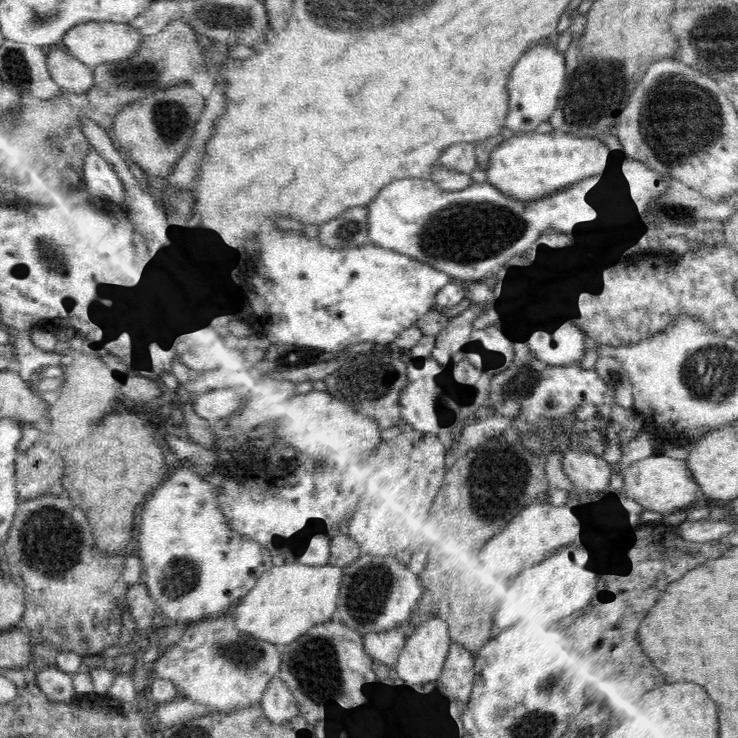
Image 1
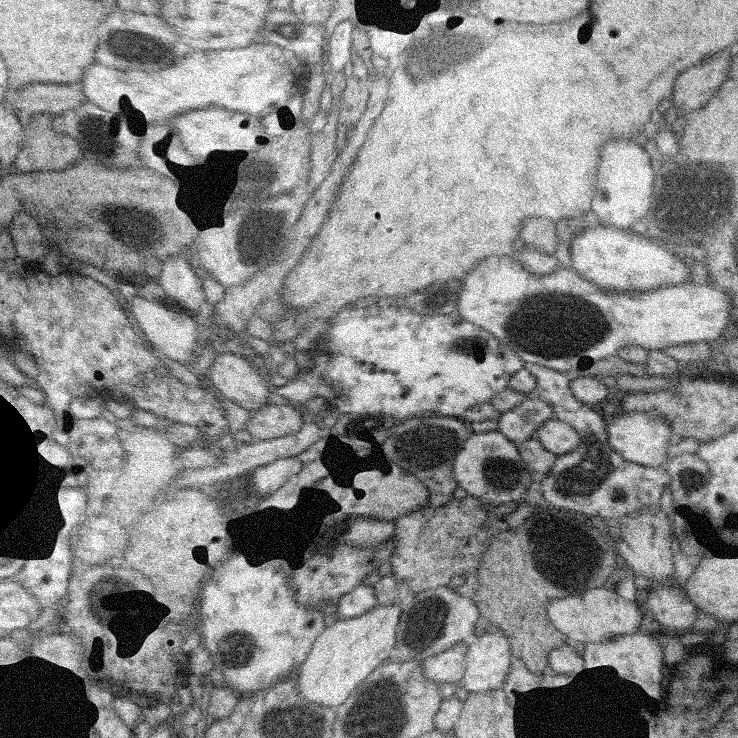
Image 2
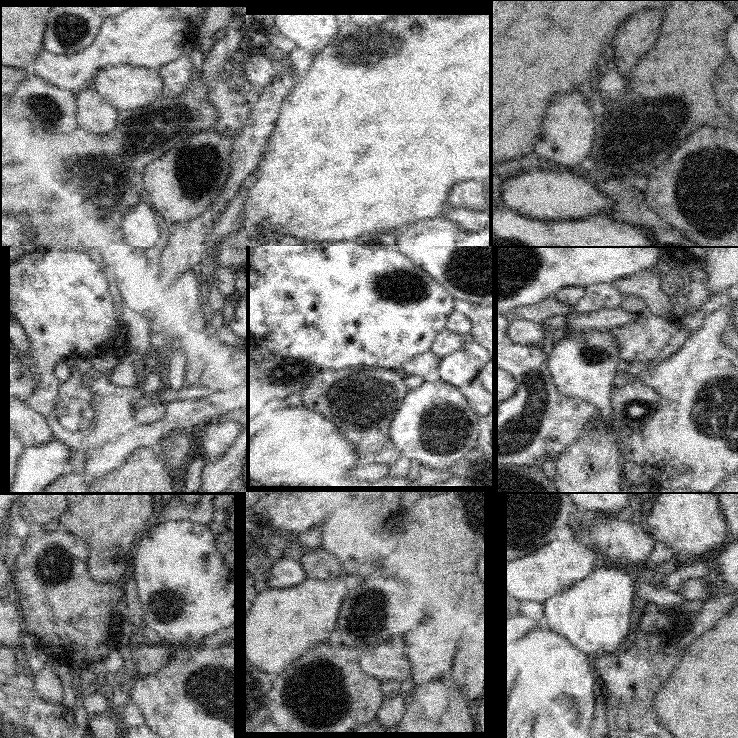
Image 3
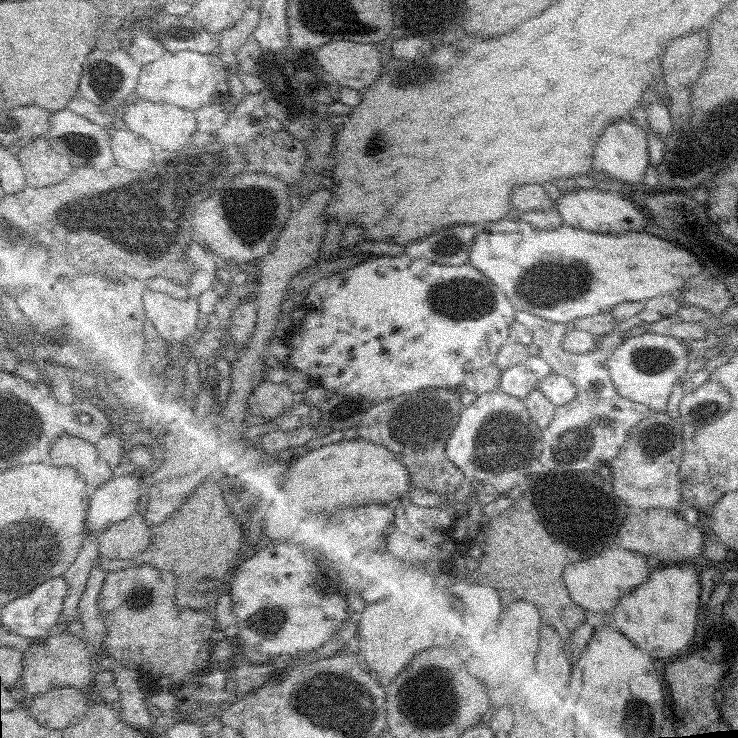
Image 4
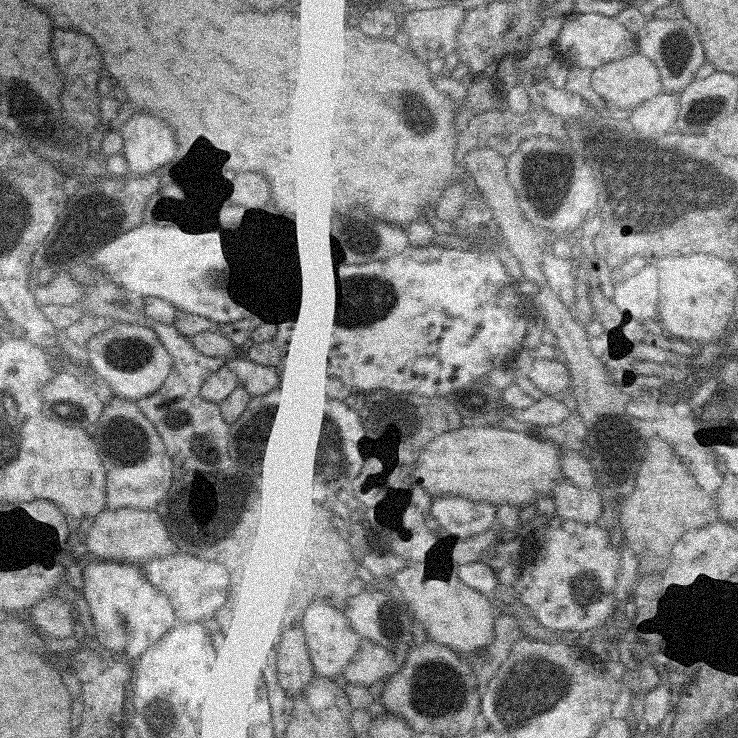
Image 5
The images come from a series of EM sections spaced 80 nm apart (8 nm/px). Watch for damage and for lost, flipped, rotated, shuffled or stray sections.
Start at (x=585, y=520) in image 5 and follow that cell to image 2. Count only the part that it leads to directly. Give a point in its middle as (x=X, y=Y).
(x=286, y=499)

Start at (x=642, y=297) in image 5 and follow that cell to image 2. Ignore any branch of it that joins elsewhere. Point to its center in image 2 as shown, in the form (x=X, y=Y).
(x=169, y=330)

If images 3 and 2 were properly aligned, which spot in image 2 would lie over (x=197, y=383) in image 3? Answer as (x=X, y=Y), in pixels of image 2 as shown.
(x=243, y=431)

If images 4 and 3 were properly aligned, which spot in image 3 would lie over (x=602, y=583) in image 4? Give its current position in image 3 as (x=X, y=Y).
(x=537, y=580)

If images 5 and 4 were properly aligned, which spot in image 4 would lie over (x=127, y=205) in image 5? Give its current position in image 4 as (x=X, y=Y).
(x=647, y=215)

